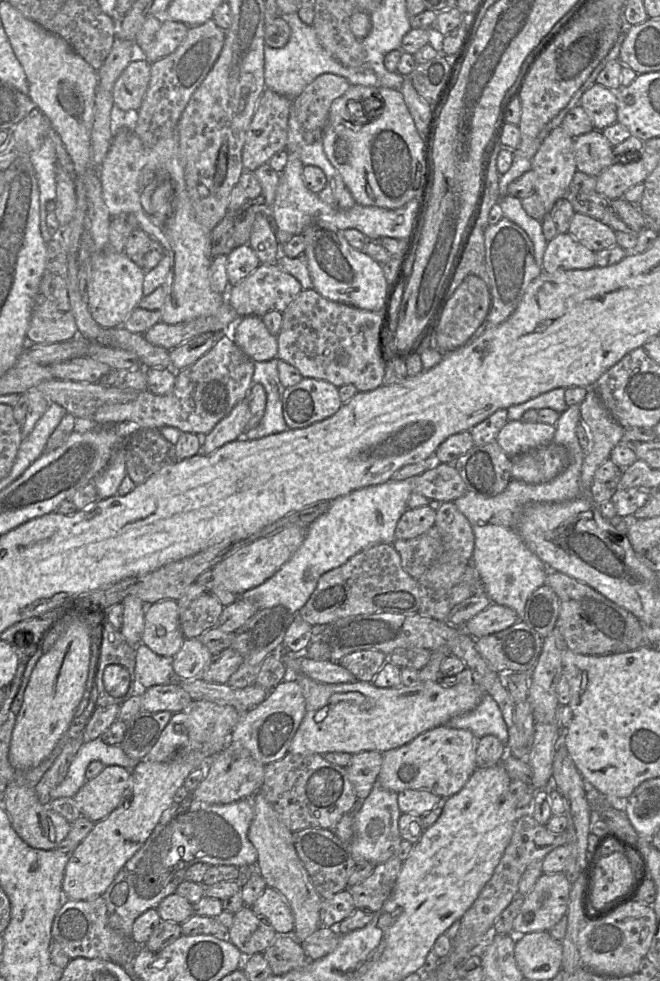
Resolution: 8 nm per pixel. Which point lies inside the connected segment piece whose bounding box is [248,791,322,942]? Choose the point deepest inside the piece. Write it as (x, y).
(278, 863)

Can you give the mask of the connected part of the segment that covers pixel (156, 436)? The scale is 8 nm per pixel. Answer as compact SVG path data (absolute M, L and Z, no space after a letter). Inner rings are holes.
M136 428L124 441L127 476L139 485L167 465L178 461L175 445L156 428Z

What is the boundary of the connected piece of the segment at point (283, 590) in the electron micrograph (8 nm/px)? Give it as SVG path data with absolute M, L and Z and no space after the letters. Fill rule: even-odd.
M391 478L385 483L353 490L331 500L327 511L308 525L303 543L290 559L263 584L238 597L251 600L258 610L282 605L297 614L324 573L343 565L370 546L392 544L396 540L396 525L408 509L407 501L412 493L410 478L402 481Z

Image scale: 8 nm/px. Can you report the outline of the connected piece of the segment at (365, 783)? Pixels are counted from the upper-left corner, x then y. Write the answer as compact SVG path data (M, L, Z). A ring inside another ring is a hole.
M378 751L353 754L346 766L348 777L358 799L366 799L380 773L383 755Z

